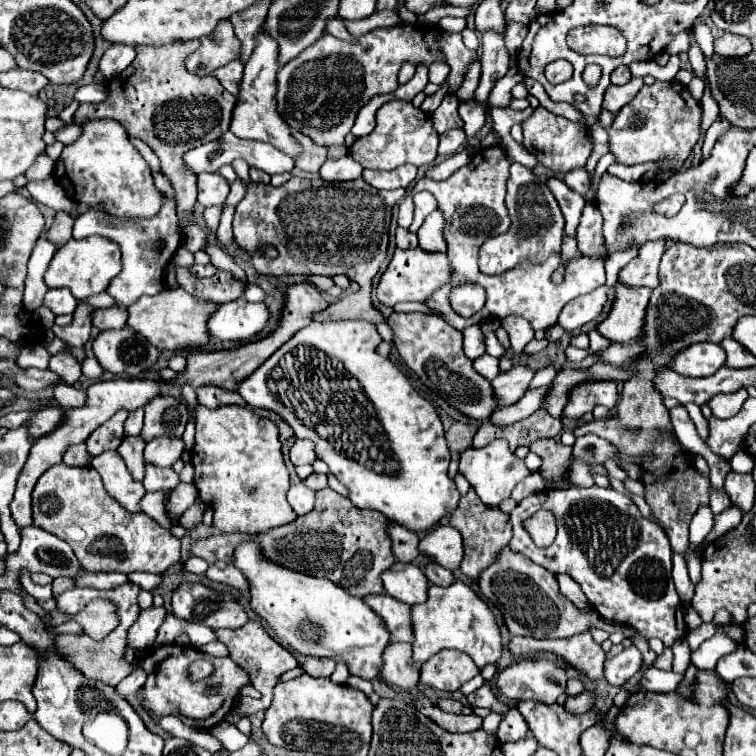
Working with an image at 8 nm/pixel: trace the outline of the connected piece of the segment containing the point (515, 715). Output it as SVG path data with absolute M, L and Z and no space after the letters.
M511 709L505 715L505 719L501 721L497 737L501 743L507 743L507 741L519 741L519 739L527 737L527 733L529 733L529 727L527 727L525 719L521 717L521 713L517 709Z

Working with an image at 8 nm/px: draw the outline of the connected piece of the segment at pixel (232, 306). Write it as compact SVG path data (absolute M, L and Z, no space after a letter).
M241 297L219 305L207 319L207 331L221 341L249 341L265 327L267 317L265 303L249 303Z

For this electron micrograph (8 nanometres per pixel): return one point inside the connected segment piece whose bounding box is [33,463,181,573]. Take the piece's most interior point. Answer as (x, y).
(70, 502)

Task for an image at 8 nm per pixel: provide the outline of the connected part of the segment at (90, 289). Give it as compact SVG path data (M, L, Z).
M99 235L87 239L69 239L55 251L45 273L45 283L49 287L67 287L75 299L85 299L105 291L109 281L121 271L119 261L121 261L119 245L111 239Z

